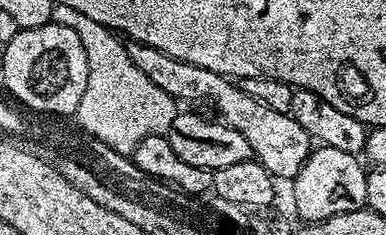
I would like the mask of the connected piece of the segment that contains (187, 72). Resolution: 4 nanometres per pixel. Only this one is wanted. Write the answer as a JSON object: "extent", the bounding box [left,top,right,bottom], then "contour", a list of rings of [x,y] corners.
{"extent":[127,42,314,182],"contour":[[[139,42],[127,45],[130,54],[130,62],[154,82],[161,90],[166,90],[177,102],[193,100],[200,104],[203,100],[209,100],[212,108],[228,126],[232,127],[250,144],[250,150],[254,159],[265,168],[277,181],[291,182],[298,174],[308,158],[308,153],[314,148],[311,136],[294,122],[291,114],[270,110],[270,106],[262,106],[258,98],[250,98],[243,90],[238,90],[235,79],[218,74],[214,70],[206,70],[202,66],[194,66],[190,62],[182,62],[170,58],[170,54],[162,54],[162,50],[154,50],[154,46],[146,46]]]}

